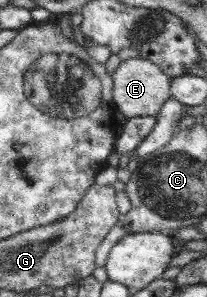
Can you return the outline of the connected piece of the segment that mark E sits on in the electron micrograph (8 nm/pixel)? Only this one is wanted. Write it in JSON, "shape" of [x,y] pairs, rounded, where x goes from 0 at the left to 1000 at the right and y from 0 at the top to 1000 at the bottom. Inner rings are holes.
{"shape":[[[623,195],[580,209],[541,259],[556,263],[546,357],[609,404],[638,394],[744,394],[831,330],[826,259],[705,195]]]}

